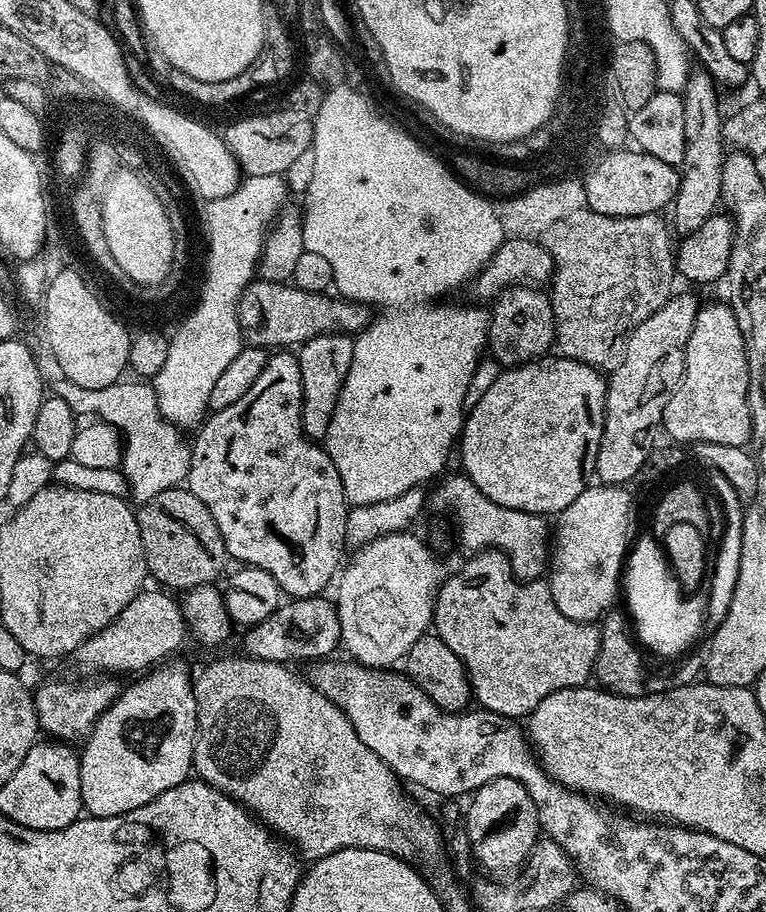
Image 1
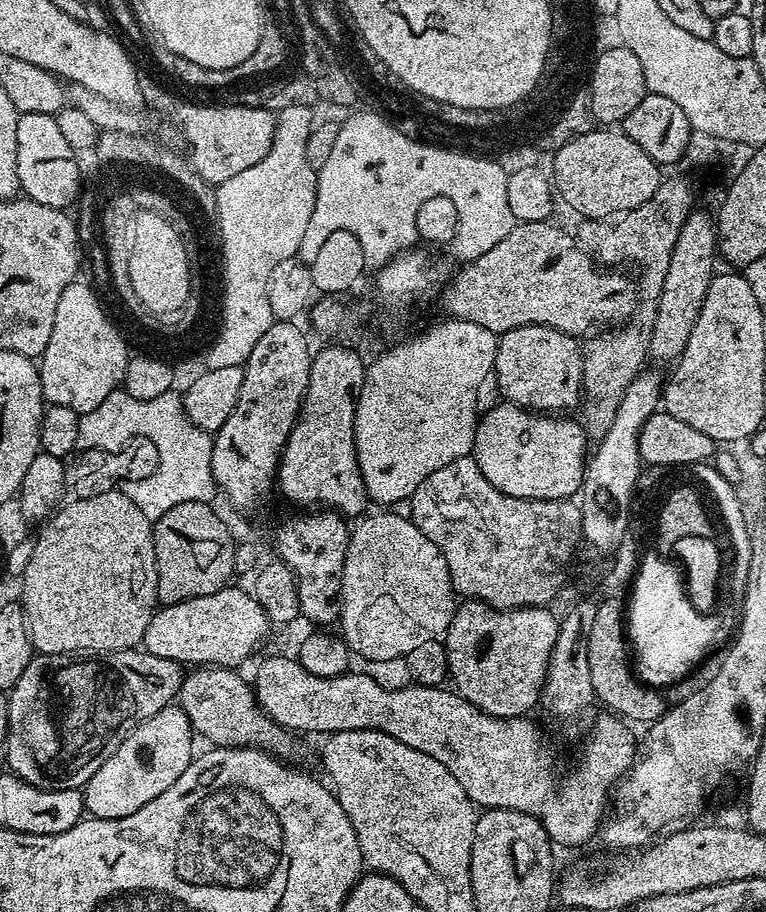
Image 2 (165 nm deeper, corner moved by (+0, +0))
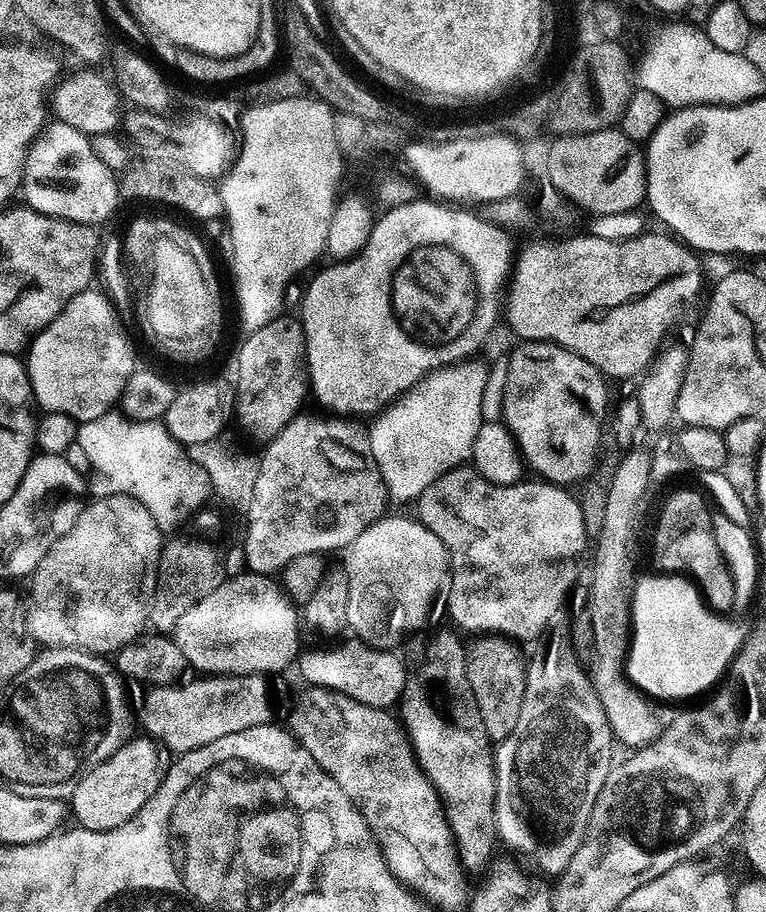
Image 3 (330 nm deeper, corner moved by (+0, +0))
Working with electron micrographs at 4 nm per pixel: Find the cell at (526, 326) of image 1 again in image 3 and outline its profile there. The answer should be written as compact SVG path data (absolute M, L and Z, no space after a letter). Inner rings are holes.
M526 340L517 345L512 356L507 359L502 423L511 432L523 463L527 467L529 464L539 479L550 484L573 486L579 480L586 479L596 468L596 459L600 456L600 439L606 436L606 421L610 416L609 381L604 373L586 362L586 358L548 340Z

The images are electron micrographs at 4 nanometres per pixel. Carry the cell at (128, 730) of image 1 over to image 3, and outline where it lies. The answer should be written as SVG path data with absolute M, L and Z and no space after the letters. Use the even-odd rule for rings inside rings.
M129 739L117 752L110 754L106 762L94 766L94 770L90 770L90 774L78 782L70 797L70 812L76 815L75 823L79 827L99 832L114 830L114 826L122 826L127 820L132 820L134 814L146 806L154 790L158 790L162 775L161 749L151 739L136 739Z

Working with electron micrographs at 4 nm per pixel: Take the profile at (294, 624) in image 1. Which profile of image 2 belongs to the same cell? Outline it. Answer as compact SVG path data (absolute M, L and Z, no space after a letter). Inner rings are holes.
M125 650L122 652L110 652L107 654L92 654L87 658L73 658L66 656L33 655L32 661L22 670L22 678L7 693L8 698L8 736L2 741L4 756L8 759L7 771L17 776L19 780L26 781L30 786L42 790L66 790L67 788L83 789L84 785L94 778L96 771L118 750L123 740L134 731L146 718L150 718L163 708L169 707L179 697L180 687L186 675L185 669L177 660L170 658L158 658L158 654L150 654L143 650Z

